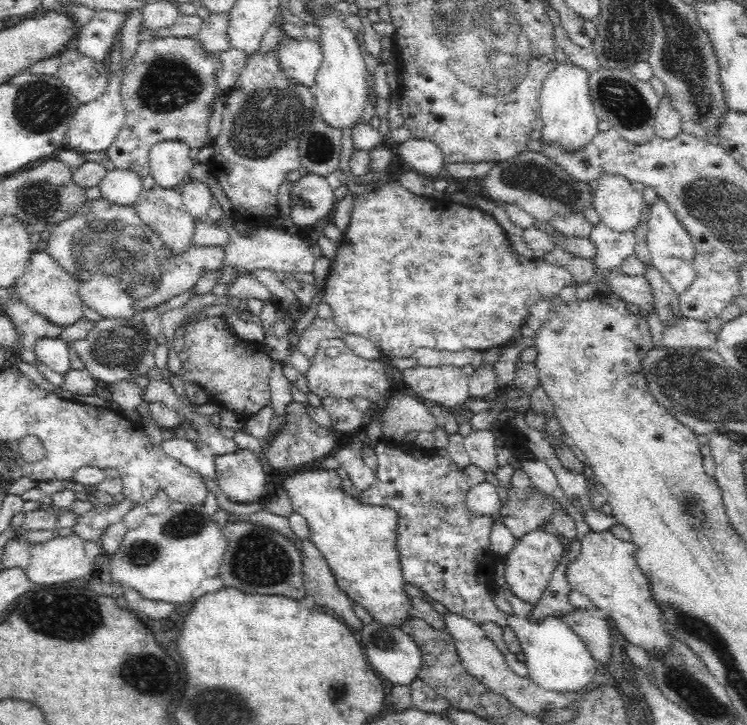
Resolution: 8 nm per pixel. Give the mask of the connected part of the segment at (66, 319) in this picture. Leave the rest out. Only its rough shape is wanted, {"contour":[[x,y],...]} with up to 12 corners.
{"contour":[[34,250],[15,297],[52,324],[83,318],[78,280]]}

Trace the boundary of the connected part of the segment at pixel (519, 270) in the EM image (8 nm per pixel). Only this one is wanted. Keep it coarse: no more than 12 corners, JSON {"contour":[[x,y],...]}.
{"contour":[[357,195],[323,302],[388,358],[503,347],[575,283],[492,215]]}

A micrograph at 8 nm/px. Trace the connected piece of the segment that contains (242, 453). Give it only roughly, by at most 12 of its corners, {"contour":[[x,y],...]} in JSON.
{"contour":[[251,450],[215,458],[232,502],[264,499],[268,467]]}

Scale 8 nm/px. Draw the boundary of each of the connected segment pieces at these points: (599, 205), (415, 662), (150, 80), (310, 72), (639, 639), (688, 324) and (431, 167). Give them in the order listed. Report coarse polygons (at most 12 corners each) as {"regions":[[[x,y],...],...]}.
{"regions":[[[616,174],[592,184],[593,208],[618,233],[642,216],[642,193]],[[374,621],[358,631],[366,660],[393,684],[420,668],[418,645]],[[196,35],[140,39],[106,150],[144,179],[157,142],[208,145],[221,67]],[[284,37],[276,51],[288,78],[313,89],[321,46]],[[590,531],[564,576],[628,642],[666,652],[669,624],[636,545]],[[683,317],[663,324],[662,344],[713,348],[717,334]],[[410,137],[398,154],[412,170],[445,176],[445,159],[433,142]]]}

